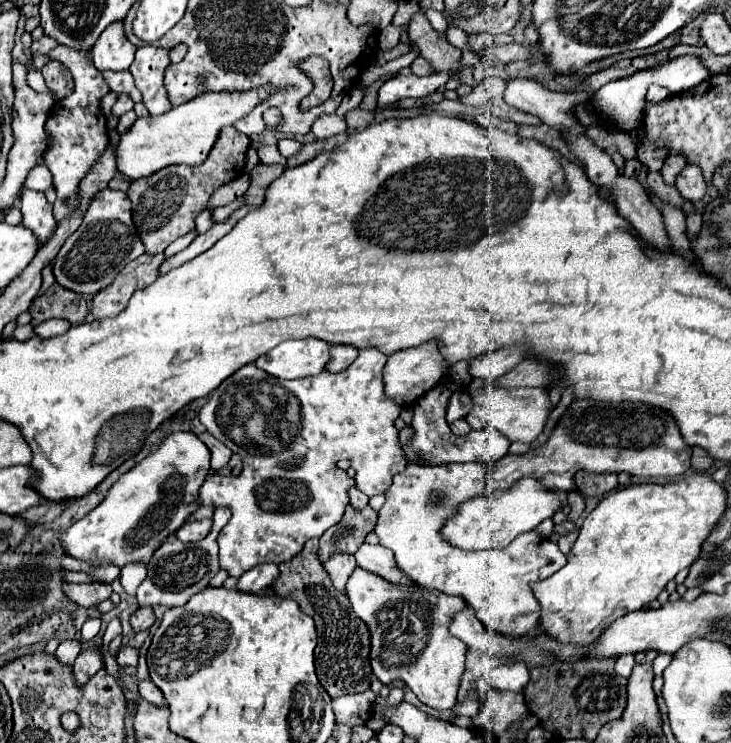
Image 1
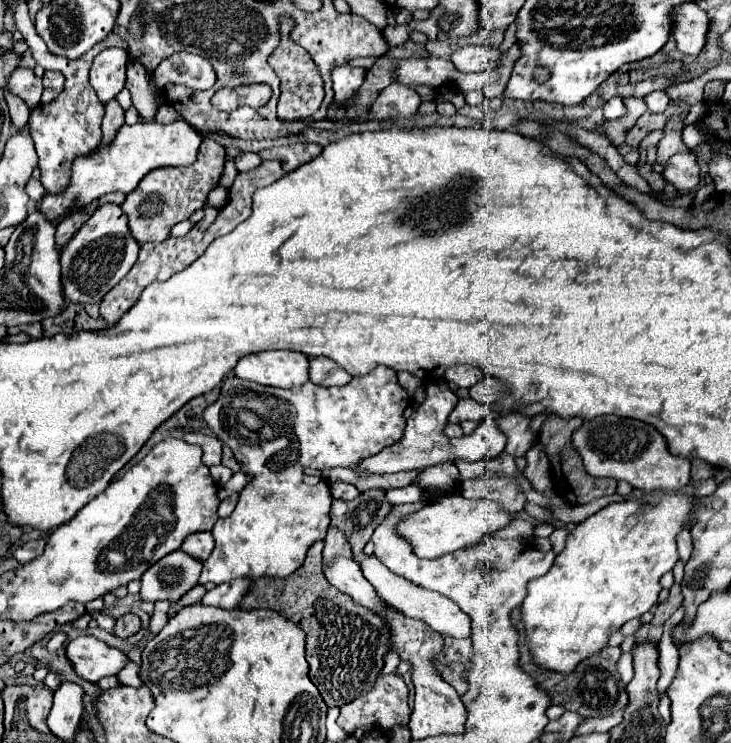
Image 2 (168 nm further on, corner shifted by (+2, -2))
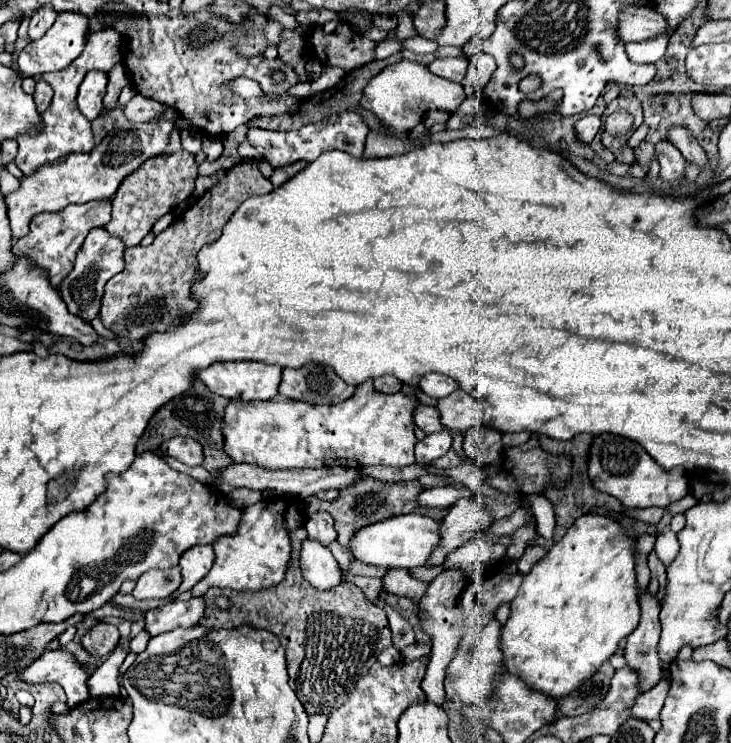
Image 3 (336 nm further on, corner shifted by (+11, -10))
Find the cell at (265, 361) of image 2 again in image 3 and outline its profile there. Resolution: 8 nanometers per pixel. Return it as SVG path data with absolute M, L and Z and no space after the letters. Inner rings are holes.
M224 362L200 370L198 378L230 400L270 400L278 396L282 368L264 362Z

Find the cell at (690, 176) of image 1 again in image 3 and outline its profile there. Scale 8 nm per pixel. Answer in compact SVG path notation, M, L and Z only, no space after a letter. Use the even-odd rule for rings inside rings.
M660 142L656 144L656 156L660 162L660 178L664 182L676 182L684 178L686 160L676 146L672 146L670 142Z

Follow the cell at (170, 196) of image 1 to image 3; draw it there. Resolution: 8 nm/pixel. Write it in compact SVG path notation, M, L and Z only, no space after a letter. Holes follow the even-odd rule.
M180 150L172 154L158 156L156 160L148 160L144 168L138 168L120 184L114 200L112 200L112 220L104 226L112 236L118 236L126 246L136 246L140 240L152 230L154 222L164 214L172 212L178 204L182 204L194 192L194 182L198 178L198 164L194 154Z

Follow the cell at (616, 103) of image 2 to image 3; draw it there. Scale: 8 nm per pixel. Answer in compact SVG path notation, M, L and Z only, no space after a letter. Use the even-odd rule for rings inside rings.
M588 114L588 116L580 118L574 128L576 128L578 138L580 138L582 142L590 144L590 140L596 136L596 132L600 130L600 126L602 126L602 118L600 118L600 116L594 116L594 114Z

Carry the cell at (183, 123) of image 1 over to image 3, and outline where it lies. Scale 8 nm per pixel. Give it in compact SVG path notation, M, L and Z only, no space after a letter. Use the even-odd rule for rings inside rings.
M128 124L124 128L114 128L98 146L94 146L92 152L68 154L60 160L44 164L36 174L24 176L20 190L6 196L12 236L26 236L36 214L60 212L70 204L84 204L90 200L110 200L126 176L136 172L136 168L140 168L146 160L164 154L170 142L170 130L172 126L168 124L158 126L158 130L154 124Z

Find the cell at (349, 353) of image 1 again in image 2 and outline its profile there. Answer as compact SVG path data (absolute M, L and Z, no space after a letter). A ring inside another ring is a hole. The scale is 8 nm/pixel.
M313 358L309 360L309 382L317 386L345 386L353 376L339 368L329 358Z

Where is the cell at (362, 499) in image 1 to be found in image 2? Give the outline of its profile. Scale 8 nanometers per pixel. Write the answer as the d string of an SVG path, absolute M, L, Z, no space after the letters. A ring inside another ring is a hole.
M333 482L331 484L331 494L333 498L341 498L341 500L353 500L359 490L353 484L345 484L345 482Z

